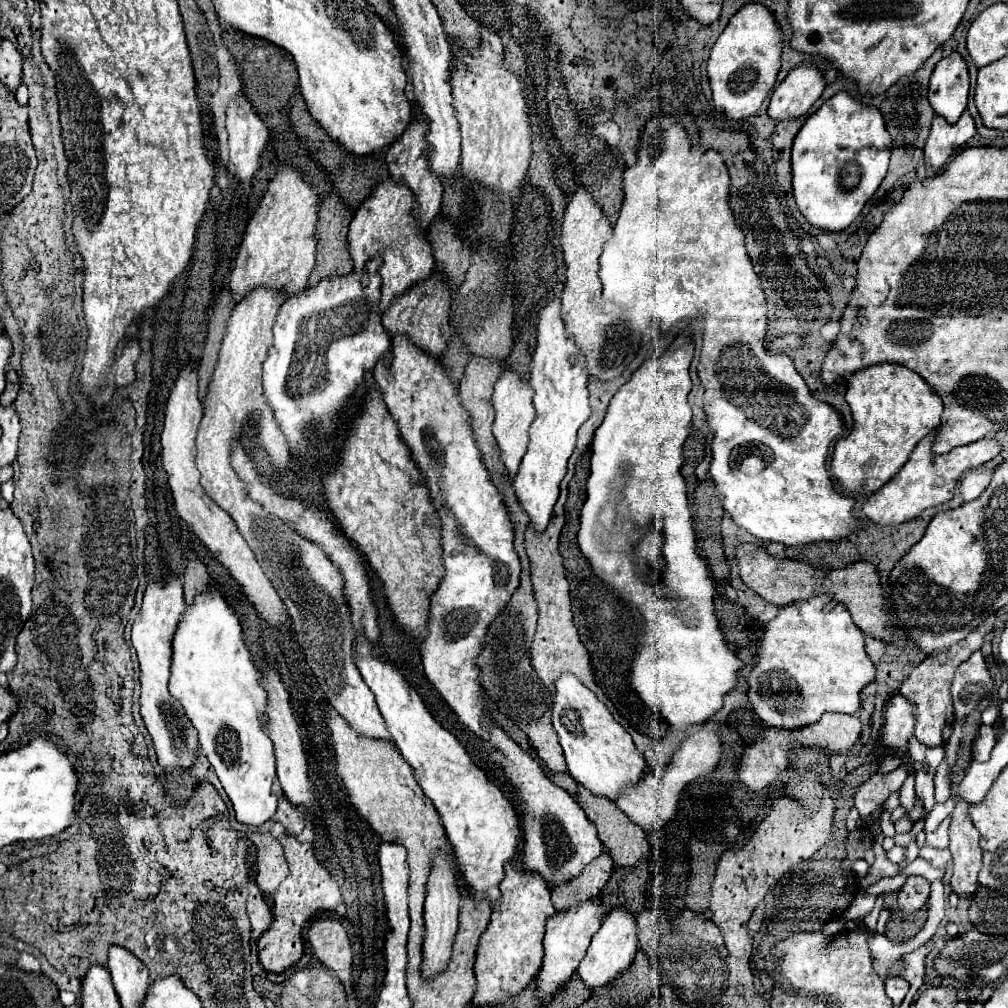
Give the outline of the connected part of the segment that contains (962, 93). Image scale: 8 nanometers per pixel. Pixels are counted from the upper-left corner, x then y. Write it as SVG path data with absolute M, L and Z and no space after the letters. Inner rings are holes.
M959 52L943 58L929 82L929 102L933 110L951 124L961 116L967 106L969 94L969 70Z

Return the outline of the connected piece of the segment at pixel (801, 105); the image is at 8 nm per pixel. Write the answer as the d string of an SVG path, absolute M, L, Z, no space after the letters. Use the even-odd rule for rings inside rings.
M799 64L775 88L769 104L773 120L795 120L803 116L825 90L823 72L813 64Z

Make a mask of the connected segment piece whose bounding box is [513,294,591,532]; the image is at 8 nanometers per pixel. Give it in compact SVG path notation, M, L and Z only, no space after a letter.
M555 294L555 298L551 298L537 314L537 346L535 346L535 354L533 354L533 362L531 362L531 386L535 392L533 404L537 410L537 418L529 428L529 448L521 460L519 472L513 482L517 498L519 498L521 506L525 508L525 512L529 514L531 526L537 532L541 532L551 520L553 506L559 498L559 484L567 472L567 460L575 450L577 430L591 414L587 380L589 380L589 376L587 376L587 368L585 368L585 358L581 356L577 342L565 330L565 322L561 318L561 294Z

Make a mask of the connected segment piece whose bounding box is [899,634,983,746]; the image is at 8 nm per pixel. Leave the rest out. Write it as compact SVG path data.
M973 634L973 636L967 636L961 644L951 646L947 652L937 650L931 656L927 656L917 668L913 668L909 678L901 684L899 694L913 704L913 714L917 718L915 738L921 740L923 744L937 746L937 744L945 744L949 740L951 728L953 728L953 722L955 722L949 688L951 688L951 682L953 682L953 676L955 676L955 670L959 668L959 664L965 662L971 652L979 650L981 644L983 644L983 636Z

